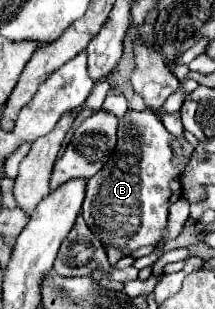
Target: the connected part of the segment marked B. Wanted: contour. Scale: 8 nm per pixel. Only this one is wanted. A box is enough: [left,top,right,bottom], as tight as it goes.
[82,111,192,265]

